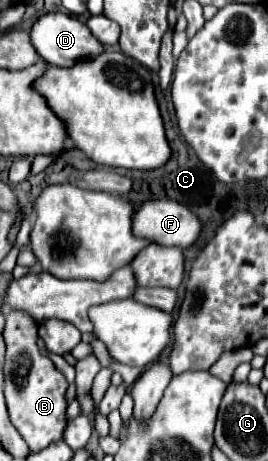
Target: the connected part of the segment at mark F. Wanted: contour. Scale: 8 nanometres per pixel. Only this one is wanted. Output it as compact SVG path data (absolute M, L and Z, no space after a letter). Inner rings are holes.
M153 199L141 203L135 219L133 233L153 239L165 247L191 247L201 235L203 223L185 205L171 199Z

